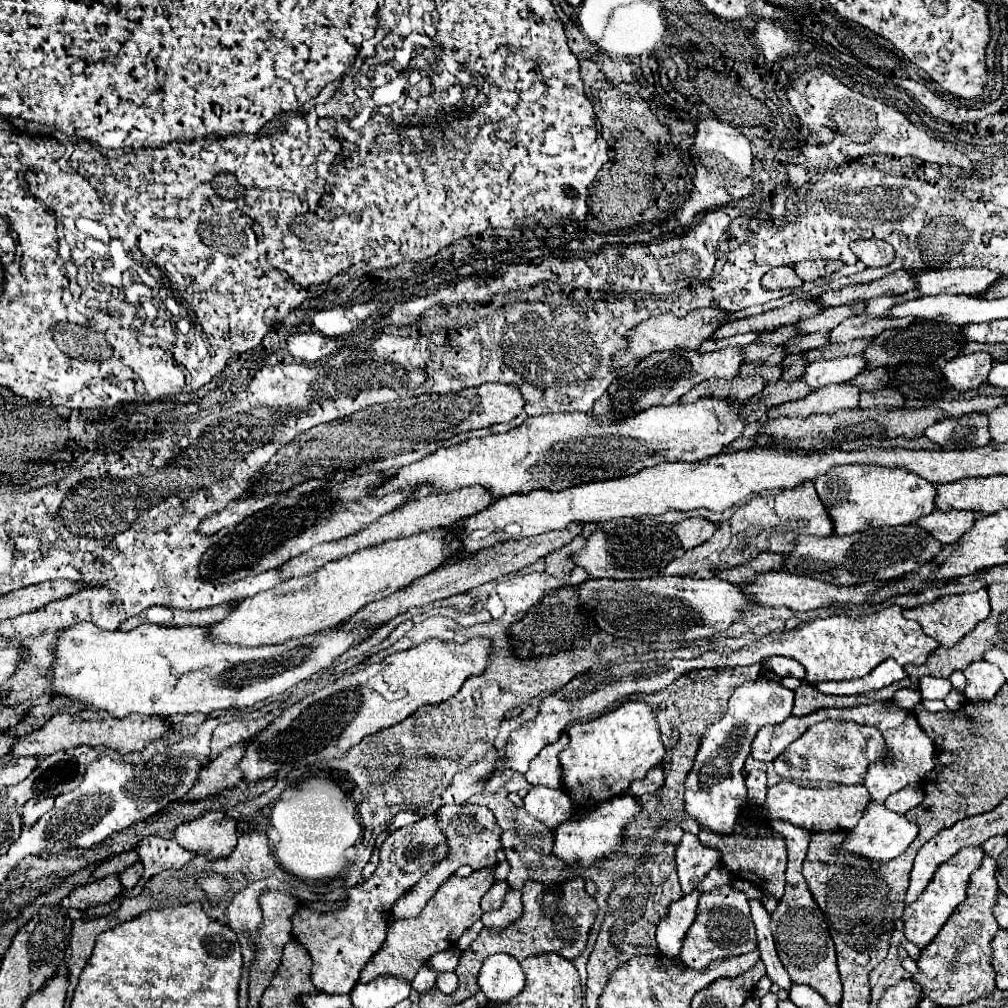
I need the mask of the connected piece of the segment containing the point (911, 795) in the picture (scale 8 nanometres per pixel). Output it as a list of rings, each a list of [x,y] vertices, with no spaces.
[[[909,784],[909,786],[905,786],[903,790],[891,794],[891,796],[885,800],[885,806],[887,806],[889,810],[893,810],[893,812],[905,814],[907,810],[915,808],[917,804],[921,804],[923,796],[925,796],[925,794],[923,794],[921,784]]]

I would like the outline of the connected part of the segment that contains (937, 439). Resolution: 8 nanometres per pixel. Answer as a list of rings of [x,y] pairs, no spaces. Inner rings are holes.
[[[973,412],[959,418],[945,418],[925,430],[925,436],[943,450],[973,450],[987,446],[987,416]]]

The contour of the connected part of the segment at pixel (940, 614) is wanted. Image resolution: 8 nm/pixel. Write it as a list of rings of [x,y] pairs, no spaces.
[[[981,588],[977,592],[959,594],[959,596],[945,596],[945,598],[935,600],[933,604],[923,604],[923,606],[917,606],[917,608],[911,608],[911,610],[903,610],[903,616],[919,622],[923,632],[927,636],[931,636],[933,640],[937,640],[939,646],[951,648],[967,632],[971,632],[979,620],[985,620],[989,616],[989,612],[991,612],[991,606],[989,606],[989,598],[987,598],[987,590]]]

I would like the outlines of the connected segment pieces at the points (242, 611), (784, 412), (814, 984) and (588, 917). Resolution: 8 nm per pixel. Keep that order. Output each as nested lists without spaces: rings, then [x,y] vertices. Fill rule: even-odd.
[[[437,528],[401,540],[387,540],[373,548],[355,552],[353,556],[333,560],[333,564],[325,564],[325,568],[319,568],[309,576],[283,580],[267,592],[259,592],[237,602],[221,622],[209,626],[209,638],[231,646],[257,648],[283,644],[285,640],[335,628],[349,620],[365,604],[387,598],[415,578],[421,578],[441,566],[453,552],[461,548],[461,540],[457,536],[451,544],[447,544],[447,538],[449,532]]]
[[[833,384],[829,388],[821,388],[817,392],[811,392],[809,396],[785,402],[773,410],[767,412],[769,420],[787,416],[787,418],[809,418],[815,414],[831,414],[845,408],[857,408],[859,402],[859,388],[853,388],[851,384]]]
[[[773,820],[771,828],[785,838],[787,854],[789,854],[787,872],[785,872],[785,878],[787,878],[785,894],[779,900],[777,910],[771,914],[771,932],[773,932],[773,938],[775,938],[777,954],[783,962],[783,966],[787,968],[793,982],[809,984],[829,1004],[837,1006],[841,1002],[843,984],[841,984],[841,976],[839,976],[839,970],[837,970],[835,946],[833,946],[825,916],[821,914],[821,910],[819,910],[819,906],[817,906],[817,902],[815,902],[815,898],[813,898],[813,894],[811,894],[803,874],[801,874],[811,832],[805,832],[803,828],[797,828],[797,826],[783,822],[783,820]]]
[[[581,876],[561,882],[561,894],[551,894],[549,884],[527,882],[523,886],[523,906],[525,906],[523,916],[517,924],[513,924],[501,932],[483,928],[481,934],[477,936],[477,940],[461,954],[459,966],[455,968],[455,974],[459,976],[459,990],[457,990],[457,996],[445,996],[449,1004],[461,1002],[479,992],[477,976],[479,976],[481,964],[485,958],[489,958],[493,954],[505,952],[505,954],[515,956],[519,962],[525,958],[531,958],[531,956],[547,954],[547,952],[555,952],[567,960],[575,960],[583,954],[589,932],[597,918],[599,906],[595,902],[595,898],[585,892],[585,880]]]

